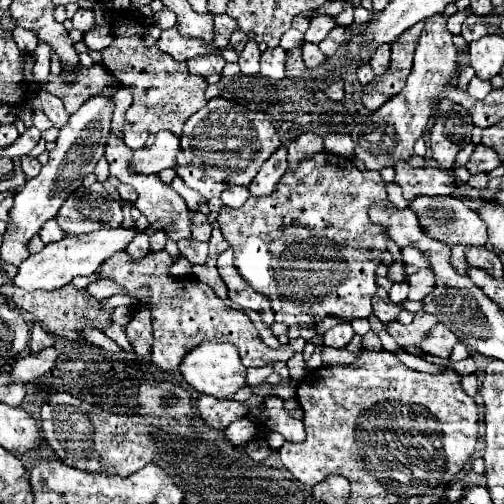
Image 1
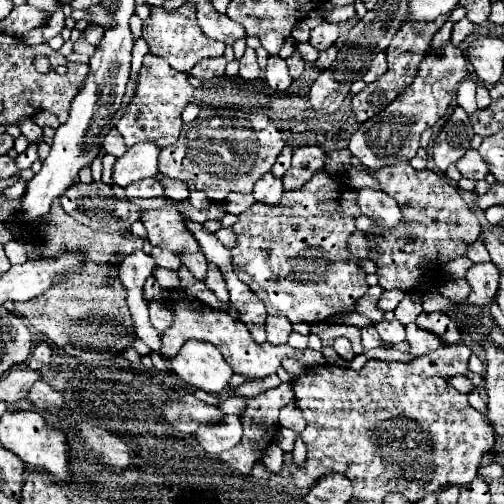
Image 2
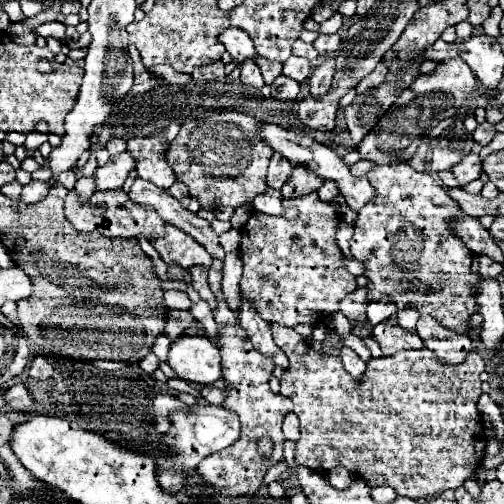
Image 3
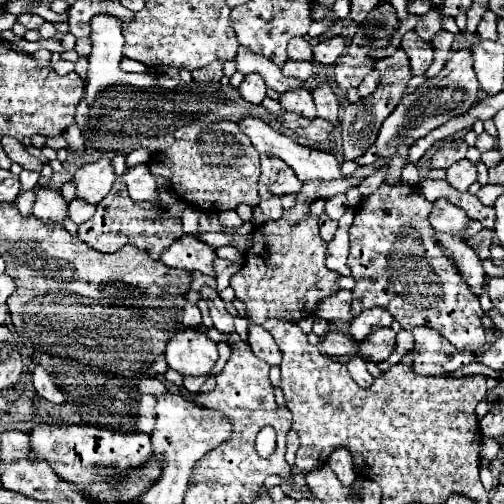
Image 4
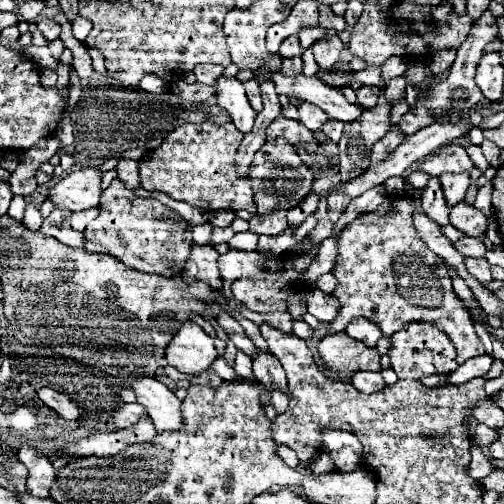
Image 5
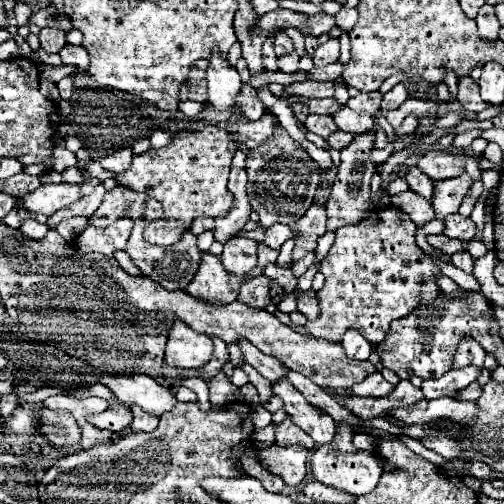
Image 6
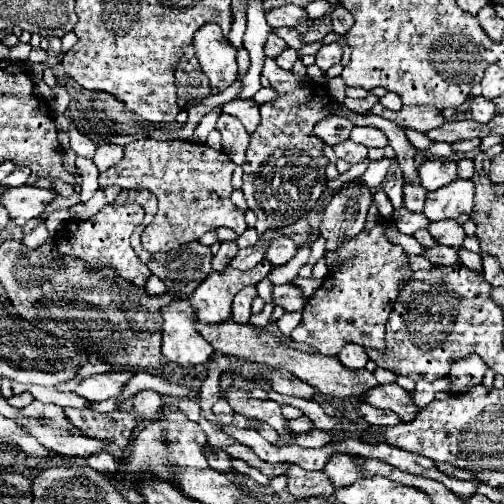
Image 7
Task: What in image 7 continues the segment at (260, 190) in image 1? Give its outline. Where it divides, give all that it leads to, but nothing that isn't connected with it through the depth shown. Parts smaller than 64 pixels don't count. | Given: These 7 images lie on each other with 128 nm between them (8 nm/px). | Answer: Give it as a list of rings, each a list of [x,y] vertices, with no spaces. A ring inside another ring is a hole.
[[[268,230],[262,238],[270,238],[270,246],[268,246],[264,258],[266,258],[274,268],[284,266],[288,260],[294,258],[298,246],[296,246],[288,236],[280,234],[278,230]]]

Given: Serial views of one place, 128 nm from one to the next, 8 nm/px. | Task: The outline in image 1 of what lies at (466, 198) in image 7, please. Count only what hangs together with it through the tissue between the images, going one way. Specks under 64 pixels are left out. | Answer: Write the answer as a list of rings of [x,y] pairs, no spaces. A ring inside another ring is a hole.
[[[484,144],[474,146],[474,152],[472,152],[470,160],[466,162],[466,168],[468,168],[468,172],[470,172],[472,176],[474,176],[474,174],[480,174],[480,172],[488,174],[488,172],[494,170],[496,166],[500,166],[498,154],[496,154],[492,148],[484,146]]]

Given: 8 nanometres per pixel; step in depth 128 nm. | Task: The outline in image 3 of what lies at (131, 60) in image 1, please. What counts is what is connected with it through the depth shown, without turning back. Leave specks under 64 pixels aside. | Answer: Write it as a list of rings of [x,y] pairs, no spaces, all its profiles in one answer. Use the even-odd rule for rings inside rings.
[[[164,130],[154,132],[154,136],[150,136],[150,138],[130,138],[128,152],[132,152],[132,156],[138,158],[136,170],[138,170],[140,178],[150,180],[156,186],[162,186],[168,190],[176,182],[176,176],[164,158],[168,144],[164,142],[162,134],[164,134]]]

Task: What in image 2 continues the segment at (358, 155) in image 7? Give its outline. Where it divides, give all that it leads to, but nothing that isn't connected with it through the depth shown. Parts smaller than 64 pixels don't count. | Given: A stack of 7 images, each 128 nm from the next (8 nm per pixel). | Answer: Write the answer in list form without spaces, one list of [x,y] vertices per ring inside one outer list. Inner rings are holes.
[[[330,46],[328,50],[324,50],[324,52],[320,52],[320,56],[318,56],[318,60],[316,60],[316,68],[318,70],[328,70],[330,66],[332,66],[332,62],[334,62],[334,58],[336,58],[336,54],[338,54],[338,50],[336,50],[336,46]]]

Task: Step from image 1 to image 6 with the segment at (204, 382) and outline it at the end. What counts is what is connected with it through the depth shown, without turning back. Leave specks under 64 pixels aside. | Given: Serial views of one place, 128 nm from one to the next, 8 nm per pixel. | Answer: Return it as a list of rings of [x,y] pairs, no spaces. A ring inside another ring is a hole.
[[[174,322],[166,342],[166,364],[186,370],[198,370],[212,358],[212,338],[190,330],[184,322]]]

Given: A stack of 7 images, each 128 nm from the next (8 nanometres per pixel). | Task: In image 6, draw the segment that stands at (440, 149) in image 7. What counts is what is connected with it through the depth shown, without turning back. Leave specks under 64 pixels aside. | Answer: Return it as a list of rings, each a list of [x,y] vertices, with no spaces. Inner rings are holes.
[[[473,129],[454,136],[452,146],[457,149],[466,148],[471,145],[472,141],[480,137],[482,130]]]

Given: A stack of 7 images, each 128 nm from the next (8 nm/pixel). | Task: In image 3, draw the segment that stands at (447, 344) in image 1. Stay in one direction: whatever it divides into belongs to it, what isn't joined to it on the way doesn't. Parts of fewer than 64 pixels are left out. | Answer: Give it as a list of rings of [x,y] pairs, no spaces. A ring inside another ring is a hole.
[[[380,322],[370,330],[370,336],[380,344],[384,356],[394,356],[400,350],[414,350],[422,348],[420,336],[414,332],[410,334],[408,330],[402,330],[400,326],[394,326],[390,322]]]

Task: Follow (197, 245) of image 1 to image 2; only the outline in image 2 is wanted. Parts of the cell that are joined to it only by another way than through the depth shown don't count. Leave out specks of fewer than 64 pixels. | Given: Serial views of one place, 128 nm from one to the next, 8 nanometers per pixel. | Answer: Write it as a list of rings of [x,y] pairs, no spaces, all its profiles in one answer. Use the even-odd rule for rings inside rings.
[[[194,252],[194,254],[182,254],[182,264],[192,272],[192,276],[200,282],[204,282],[204,276],[206,276],[206,270],[208,270],[208,262],[204,258],[202,252]]]

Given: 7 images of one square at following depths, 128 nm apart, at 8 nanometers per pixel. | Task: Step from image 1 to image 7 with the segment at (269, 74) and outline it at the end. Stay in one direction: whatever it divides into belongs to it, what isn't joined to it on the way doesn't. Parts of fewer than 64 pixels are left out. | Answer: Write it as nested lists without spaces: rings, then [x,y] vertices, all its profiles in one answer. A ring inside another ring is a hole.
[[[330,116],[322,122],[318,122],[314,126],[314,132],[316,136],[320,136],[326,144],[334,146],[334,144],[340,144],[340,140],[348,140],[350,134],[352,134],[352,128],[354,124],[348,120],[348,118],[342,118],[342,116]]]

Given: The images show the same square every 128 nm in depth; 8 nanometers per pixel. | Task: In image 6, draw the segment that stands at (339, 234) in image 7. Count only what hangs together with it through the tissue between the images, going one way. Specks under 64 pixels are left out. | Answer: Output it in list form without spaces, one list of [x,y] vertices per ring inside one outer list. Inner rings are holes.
[[[358,134],[354,136],[354,142],[344,148],[342,162],[338,166],[338,174],[330,192],[330,198],[326,202],[326,228],[328,230],[338,230],[348,224],[358,224],[360,220],[366,220],[372,212],[372,200],[370,200],[370,178],[374,174],[374,164],[368,160],[370,150],[374,148],[374,134]]]

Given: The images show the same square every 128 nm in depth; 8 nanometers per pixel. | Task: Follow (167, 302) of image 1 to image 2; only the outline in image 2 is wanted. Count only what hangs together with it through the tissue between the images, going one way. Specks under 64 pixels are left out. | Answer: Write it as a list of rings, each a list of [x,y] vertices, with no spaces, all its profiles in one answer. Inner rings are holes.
[[[186,296],[180,302],[170,304],[170,306],[172,306],[172,312],[174,312],[174,324],[170,326],[170,330],[166,330],[162,334],[162,350],[160,350],[160,354],[164,356],[164,360],[170,360],[172,356],[176,356],[176,352],[182,348],[182,344],[186,340],[194,338],[194,340],[202,340],[202,342],[214,344],[222,352],[222,356],[228,360],[228,364],[232,364],[234,374],[240,374],[246,380],[262,380],[262,378],[266,378],[270,374],[276,374],[276,368],[280,366],[280,362],[284,358],[296,358],[296,360],[302,360],[302,362],[312,362],[310,358],[306,358],[304,352],[296,352],[288,344],[282,344],[282,346],[256,344],[252,340],[248,328],[240,320],[232,318],[226,312],[210,310],[206,304],[198,302],[196,298]]]

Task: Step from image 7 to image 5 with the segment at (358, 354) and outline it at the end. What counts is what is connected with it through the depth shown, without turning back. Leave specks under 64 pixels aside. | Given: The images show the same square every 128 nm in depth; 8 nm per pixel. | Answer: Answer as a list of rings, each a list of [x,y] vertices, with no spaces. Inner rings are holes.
[[[356,318],[356,320],[352,320],[352,322],[348,324],[348,328],[346,328],[346,334],[348,334],[350,338],[354,338],[354,340],[360,340],[360,342],[366,344],[366,346],[376,346],[378,338],[382,336],[380,328],[378,328],[376,324],[372,324],[370,320],[366,320],[366,318]]]

